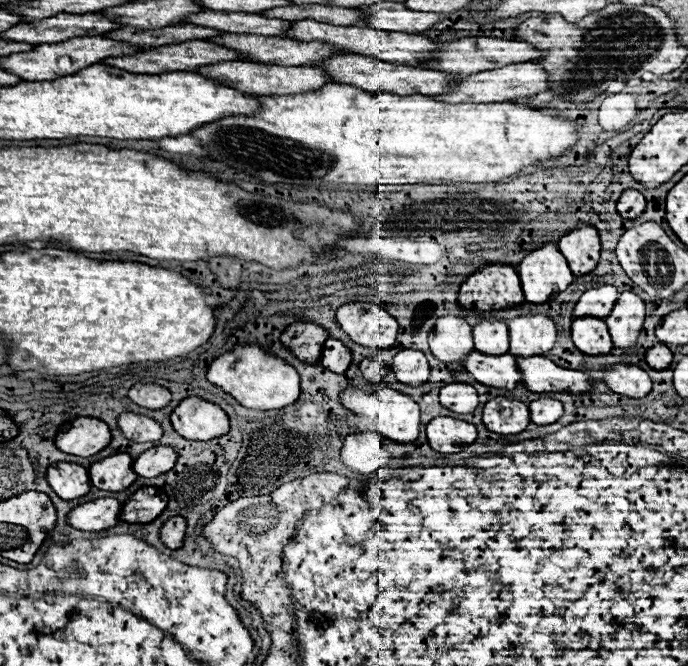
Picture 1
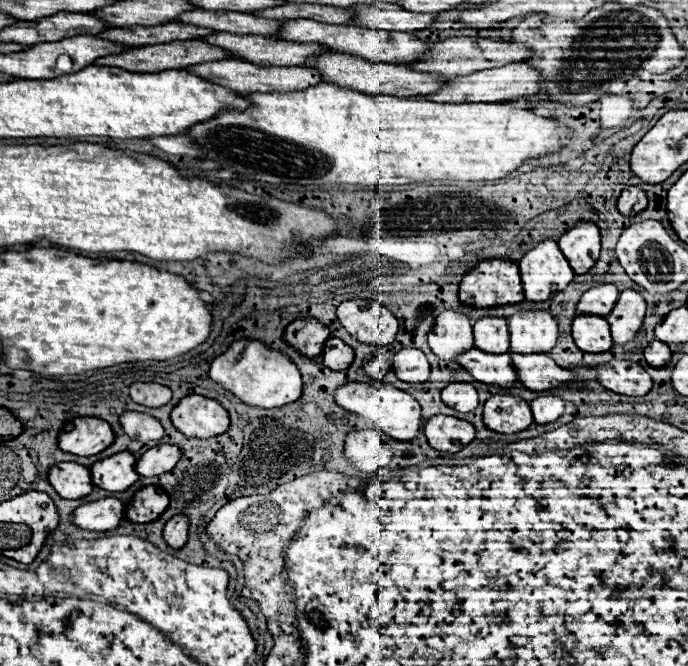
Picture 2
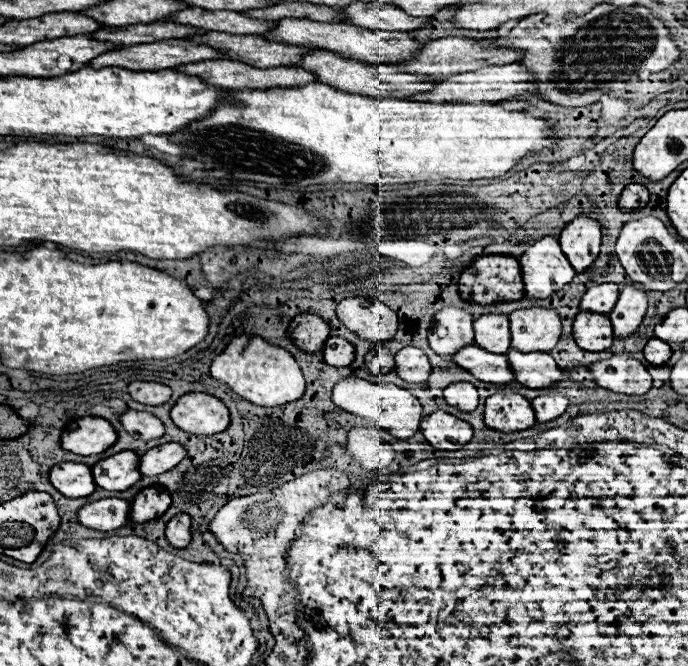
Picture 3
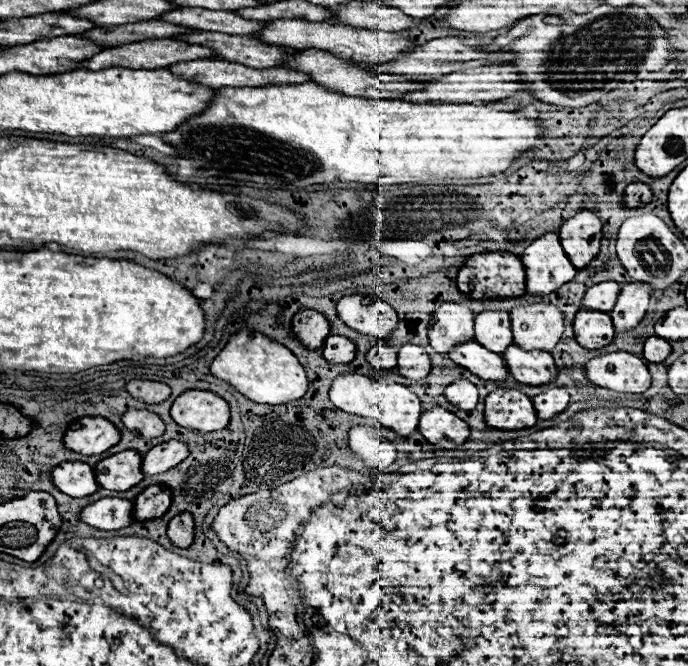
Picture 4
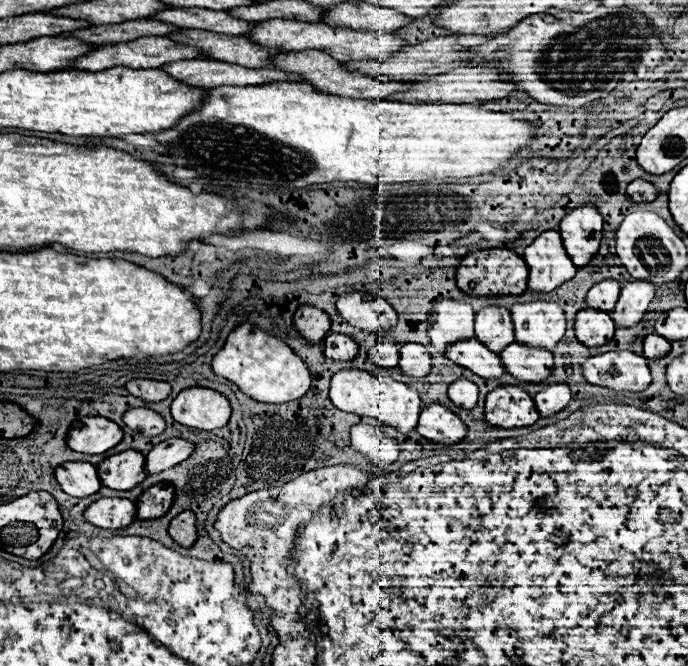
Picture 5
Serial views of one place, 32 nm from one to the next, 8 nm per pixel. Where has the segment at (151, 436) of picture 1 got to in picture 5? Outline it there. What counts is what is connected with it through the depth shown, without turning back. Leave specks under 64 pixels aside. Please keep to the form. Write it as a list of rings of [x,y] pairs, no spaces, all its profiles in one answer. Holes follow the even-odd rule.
[[[130,408],[130,410],[126,410],[124,422],[126,422],[126,426],[130,426],[136,432],[142,432],[144,436],[158,436],[166,428],[164,418],[150,408]]]

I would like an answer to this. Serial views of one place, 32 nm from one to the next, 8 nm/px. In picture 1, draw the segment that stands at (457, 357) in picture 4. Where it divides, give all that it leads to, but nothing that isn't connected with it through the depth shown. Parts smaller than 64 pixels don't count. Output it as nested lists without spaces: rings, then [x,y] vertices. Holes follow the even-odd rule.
[[[472,350],[460,362],[478,382],[482,382],[486,386],[514,390],[522,382],[520,370],[518,370],[512,354],[492,356],[492,354],[482,354],[478,350]]]

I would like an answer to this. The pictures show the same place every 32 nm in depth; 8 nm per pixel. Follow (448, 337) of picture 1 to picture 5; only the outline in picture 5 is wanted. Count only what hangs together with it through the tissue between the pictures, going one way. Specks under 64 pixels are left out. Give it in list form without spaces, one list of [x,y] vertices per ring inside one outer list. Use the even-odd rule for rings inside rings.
[[[440,298],[428,312],[428,336],[438,352],[444,352],[452,340],[474,334],[474,310],[468,302]]]

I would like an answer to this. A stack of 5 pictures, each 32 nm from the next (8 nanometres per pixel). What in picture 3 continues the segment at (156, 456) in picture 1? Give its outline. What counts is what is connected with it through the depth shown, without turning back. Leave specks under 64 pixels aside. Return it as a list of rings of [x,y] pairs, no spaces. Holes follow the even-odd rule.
[[[176,442],[160,444],[150,448],[142,458],[140,458],[140,472],[144,476],[158,476],[174,468],[180,460],[186,458],[186,448]]]

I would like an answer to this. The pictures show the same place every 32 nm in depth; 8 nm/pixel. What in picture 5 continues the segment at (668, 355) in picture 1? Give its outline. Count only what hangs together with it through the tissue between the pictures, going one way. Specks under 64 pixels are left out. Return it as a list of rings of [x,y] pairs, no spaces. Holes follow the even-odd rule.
[[[652,332],[644,338],[644,356],[646,358],[652,358],[652,360],[662,358],[668,354],[668,350],[670,350],[670,342],[664,340],[662,336],[658,336],[656,332]]]

